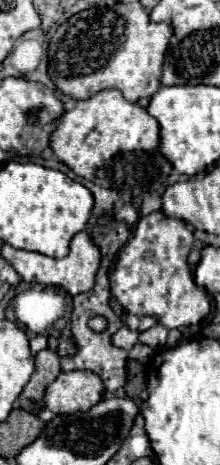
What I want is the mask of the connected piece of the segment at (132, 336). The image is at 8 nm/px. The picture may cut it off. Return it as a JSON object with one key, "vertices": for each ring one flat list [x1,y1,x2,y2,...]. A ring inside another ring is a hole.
{"vertices":[[126,326,118,328,118,332,112,334,112,338,110,338,110,342,112,342,116,348,124,348,124,350,130,350,130,348,136,344,136,340,138,340,138,332,132,332,132,330,126,328]]}

